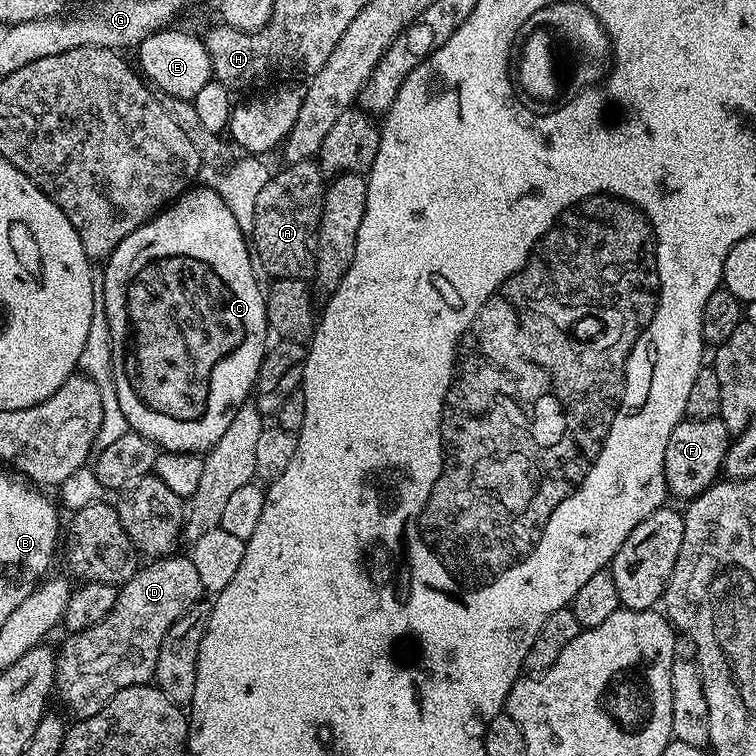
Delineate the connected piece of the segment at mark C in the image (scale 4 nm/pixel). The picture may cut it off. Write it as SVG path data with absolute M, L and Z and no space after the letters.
M193 186L184 195L172 201L167 208L157 212L151 220L138 226L134 234L126 234L126 238L122 238L122 242L118 242L116 249L106 257L104 266L102 307L106 310L112 339L112 381L118 394L118 406L122 406L122 414L126 418L129 429L142 434L147 440L152 441L157 449L165 452L207 453L208 449L214 446L214 442L222 438L234 414L238 414L242 405L249 403L256 386L258 370L262 366L265 351L270 344L268 315L264 305L266 292L262 284L260 288L259 282L256 281L257 269L254 267L254 256L250 251L246 233L238 226L238 222L234 222L234 214L230 214L230 206L226 206L226 202L215 187Z

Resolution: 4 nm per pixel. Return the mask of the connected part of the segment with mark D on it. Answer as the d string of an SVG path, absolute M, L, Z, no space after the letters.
M173 554L167 558L156 558L148 565L137 567L134 578L119 585L114 602L114 610L98 622L98 626L90 626L81 632L71 633L61 648L56 652L55 695L73 712L73 717L83 718L98 714L118 690L126 690L126 686L147 684L155 677L158 666L158 650L162 650L162 638L166 638L166 630L174 626L174 622L188 608L201 603L205 595L202 581L198 579L198 569L187 555Z

